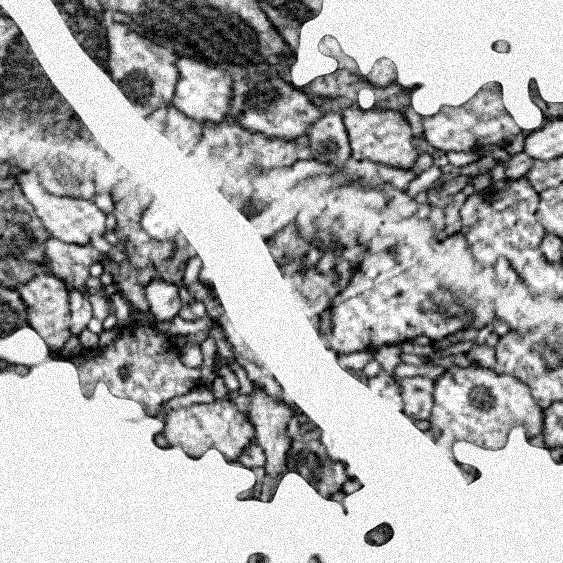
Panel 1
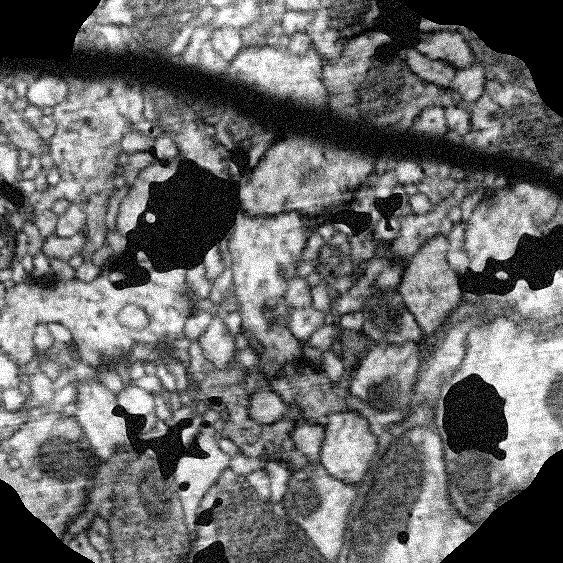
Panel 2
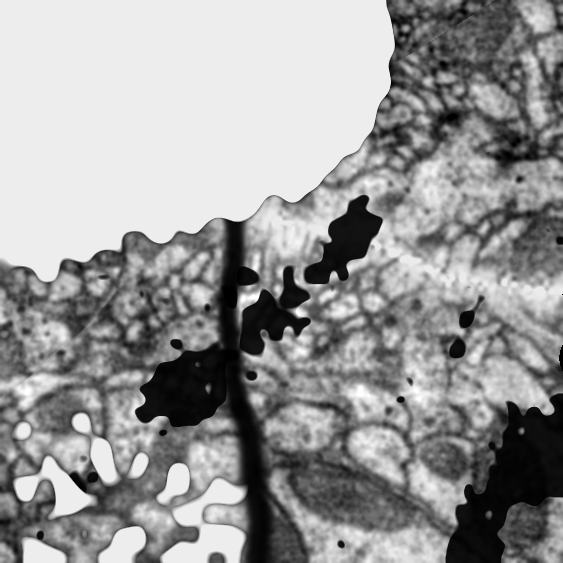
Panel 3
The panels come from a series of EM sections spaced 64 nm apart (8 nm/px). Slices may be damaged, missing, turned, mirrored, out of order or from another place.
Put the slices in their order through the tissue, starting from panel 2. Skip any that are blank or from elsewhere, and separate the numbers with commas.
2, 1, 3

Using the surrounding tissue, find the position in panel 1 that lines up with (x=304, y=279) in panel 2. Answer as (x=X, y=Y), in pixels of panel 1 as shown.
(x=315, y=236)

